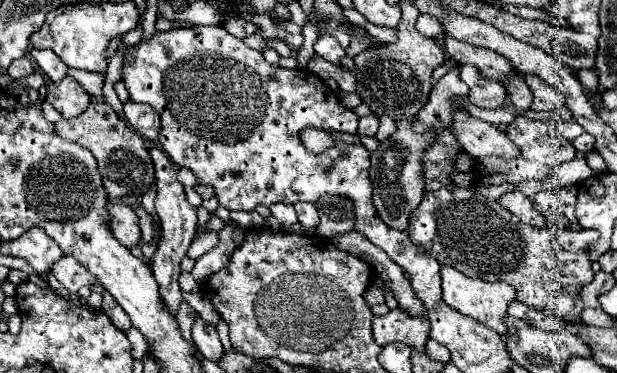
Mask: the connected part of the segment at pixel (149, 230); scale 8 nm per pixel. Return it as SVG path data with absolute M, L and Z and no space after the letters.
M136 205L134 211L138 213L140 217L140 229L142 229L142 243L152 243L152 241L158 241L160 237L160 227L154 227L154 221L152 217L144 211L142 205Z

